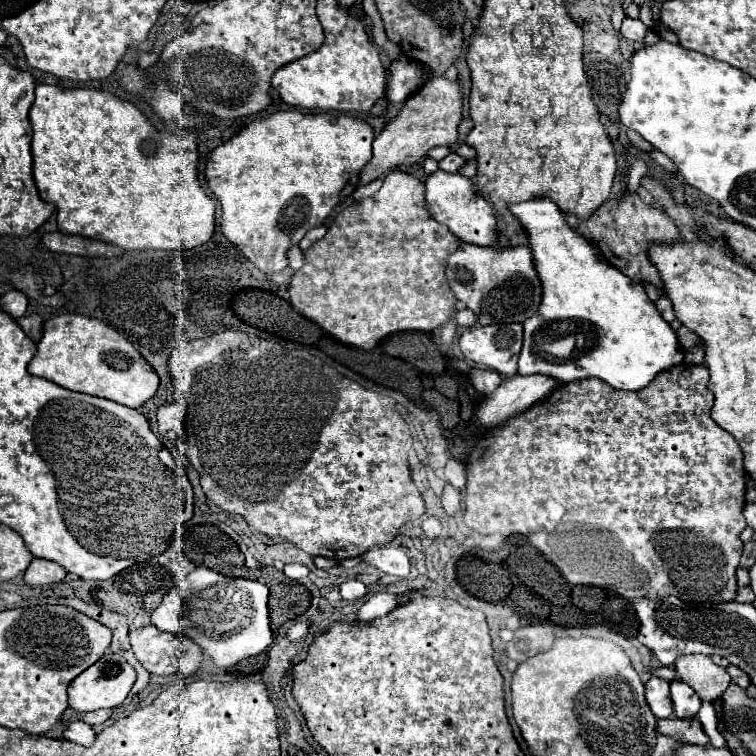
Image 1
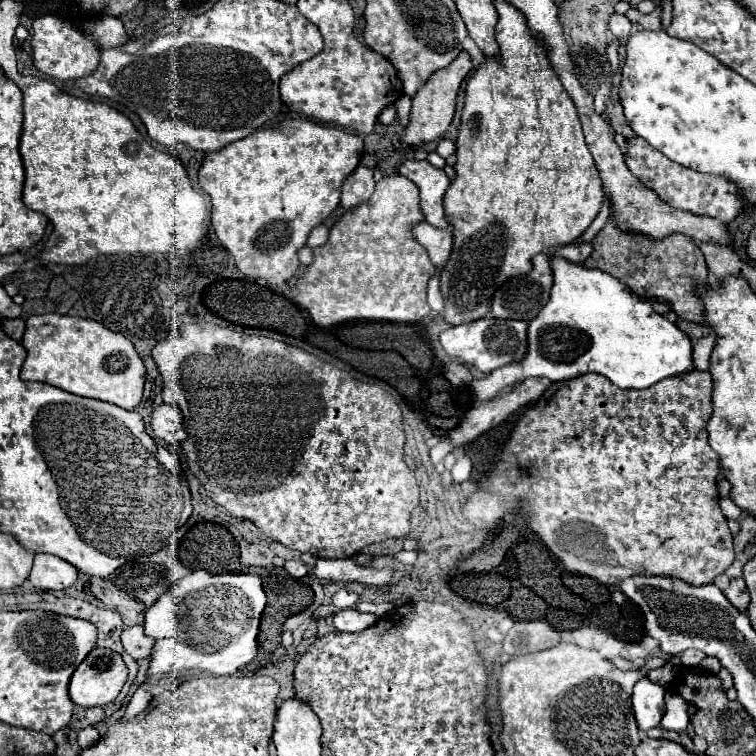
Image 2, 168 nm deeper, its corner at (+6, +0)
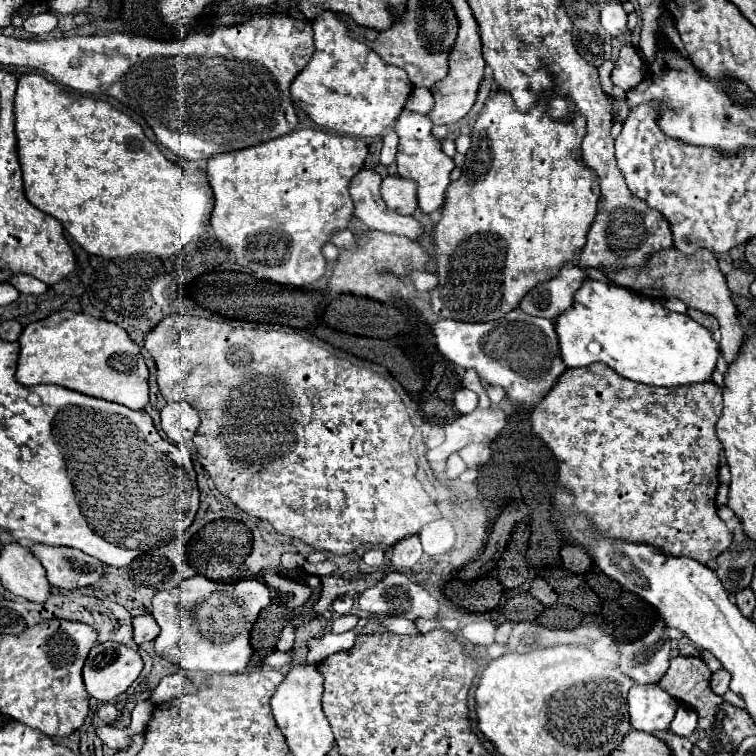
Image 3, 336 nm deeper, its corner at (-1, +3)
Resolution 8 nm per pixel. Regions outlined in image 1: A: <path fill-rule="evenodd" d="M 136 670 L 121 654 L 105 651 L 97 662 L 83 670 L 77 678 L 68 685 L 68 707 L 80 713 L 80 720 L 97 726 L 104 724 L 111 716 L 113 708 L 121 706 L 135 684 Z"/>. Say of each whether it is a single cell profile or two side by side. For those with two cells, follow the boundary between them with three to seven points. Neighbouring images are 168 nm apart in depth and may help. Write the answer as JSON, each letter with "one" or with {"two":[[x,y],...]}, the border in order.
{"A":{"two":[[111,709],[100,708],[86,711],[80,715]]}}

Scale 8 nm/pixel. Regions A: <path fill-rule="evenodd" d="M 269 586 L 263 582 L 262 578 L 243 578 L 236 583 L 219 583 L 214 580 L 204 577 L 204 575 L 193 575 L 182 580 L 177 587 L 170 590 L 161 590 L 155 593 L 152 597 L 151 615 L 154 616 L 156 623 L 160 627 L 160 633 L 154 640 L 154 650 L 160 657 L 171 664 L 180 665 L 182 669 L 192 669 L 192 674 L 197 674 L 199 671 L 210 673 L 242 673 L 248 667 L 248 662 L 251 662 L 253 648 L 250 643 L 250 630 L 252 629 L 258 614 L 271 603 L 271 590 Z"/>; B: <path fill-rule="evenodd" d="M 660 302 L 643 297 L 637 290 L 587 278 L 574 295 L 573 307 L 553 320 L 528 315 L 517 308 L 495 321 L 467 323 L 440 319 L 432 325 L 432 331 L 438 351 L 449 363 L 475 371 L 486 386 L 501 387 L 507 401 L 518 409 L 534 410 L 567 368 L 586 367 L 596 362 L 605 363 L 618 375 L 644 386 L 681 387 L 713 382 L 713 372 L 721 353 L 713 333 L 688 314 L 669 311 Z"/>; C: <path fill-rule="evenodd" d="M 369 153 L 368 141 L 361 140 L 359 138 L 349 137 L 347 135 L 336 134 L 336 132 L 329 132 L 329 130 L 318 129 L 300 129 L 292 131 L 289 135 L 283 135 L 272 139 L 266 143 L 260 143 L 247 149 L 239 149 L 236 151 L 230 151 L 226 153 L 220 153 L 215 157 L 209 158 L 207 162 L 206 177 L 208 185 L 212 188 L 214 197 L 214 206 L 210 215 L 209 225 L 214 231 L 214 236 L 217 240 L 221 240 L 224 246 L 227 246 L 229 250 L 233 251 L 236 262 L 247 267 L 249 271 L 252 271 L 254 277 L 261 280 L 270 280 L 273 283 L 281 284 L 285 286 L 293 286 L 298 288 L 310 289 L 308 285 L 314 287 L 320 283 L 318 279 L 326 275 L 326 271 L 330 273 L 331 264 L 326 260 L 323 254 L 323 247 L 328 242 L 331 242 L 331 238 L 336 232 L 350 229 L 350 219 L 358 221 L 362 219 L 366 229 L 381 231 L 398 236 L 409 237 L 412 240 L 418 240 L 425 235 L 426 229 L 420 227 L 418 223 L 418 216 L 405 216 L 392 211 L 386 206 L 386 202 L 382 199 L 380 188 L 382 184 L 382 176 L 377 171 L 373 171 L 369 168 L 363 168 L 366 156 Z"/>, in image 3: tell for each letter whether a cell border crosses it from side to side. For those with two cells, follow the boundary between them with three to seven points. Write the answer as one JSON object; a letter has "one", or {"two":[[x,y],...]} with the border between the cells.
{"A":"one","B":{"two":[[553,320],[555,333],[558,338],[560,357],[567,367]]},"C":{"two":[[362,167],[349,181],[347,187],[349,197],[353,203],[355,218]]}}

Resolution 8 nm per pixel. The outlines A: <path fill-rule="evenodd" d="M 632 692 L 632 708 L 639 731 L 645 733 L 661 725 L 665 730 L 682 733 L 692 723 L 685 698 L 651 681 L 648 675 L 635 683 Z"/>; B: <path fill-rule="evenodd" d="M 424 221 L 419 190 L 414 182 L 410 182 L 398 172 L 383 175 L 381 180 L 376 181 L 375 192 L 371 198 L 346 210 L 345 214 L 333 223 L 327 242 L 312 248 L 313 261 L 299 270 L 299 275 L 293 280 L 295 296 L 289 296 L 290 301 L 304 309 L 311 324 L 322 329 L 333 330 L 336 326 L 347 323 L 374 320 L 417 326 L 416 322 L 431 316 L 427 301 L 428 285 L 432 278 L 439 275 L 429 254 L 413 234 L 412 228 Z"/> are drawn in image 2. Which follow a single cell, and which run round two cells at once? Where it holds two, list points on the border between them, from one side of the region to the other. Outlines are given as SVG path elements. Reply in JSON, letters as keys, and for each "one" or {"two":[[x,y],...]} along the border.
{"A":{"two":[[666,689],[663,695],[664,713],[659,722],[660,724]]},"B":"one"}

